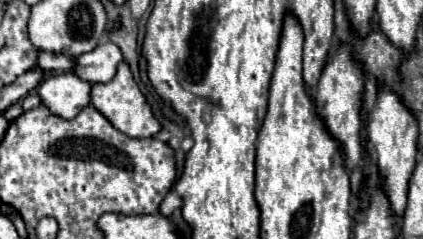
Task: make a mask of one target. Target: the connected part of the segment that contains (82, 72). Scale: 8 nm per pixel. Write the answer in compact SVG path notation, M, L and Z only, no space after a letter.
M102 41L90 53L78 55L76 61L78 69L72 69L74 75L88 83L108 83L122 61L122 53L112 41Z

